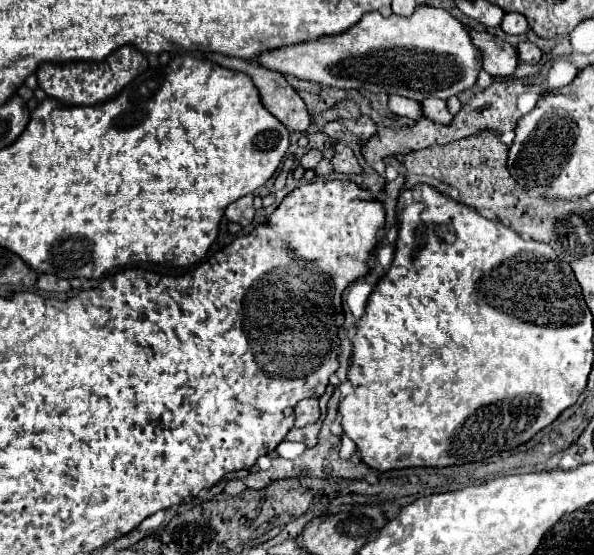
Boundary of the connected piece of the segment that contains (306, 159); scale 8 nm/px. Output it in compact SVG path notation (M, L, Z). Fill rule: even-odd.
M311 149L311 151L307 151L307 153L301 157L301 165L303 165L305 169L313 169L321 159L323 159L323 153L317 151L317 149Z

